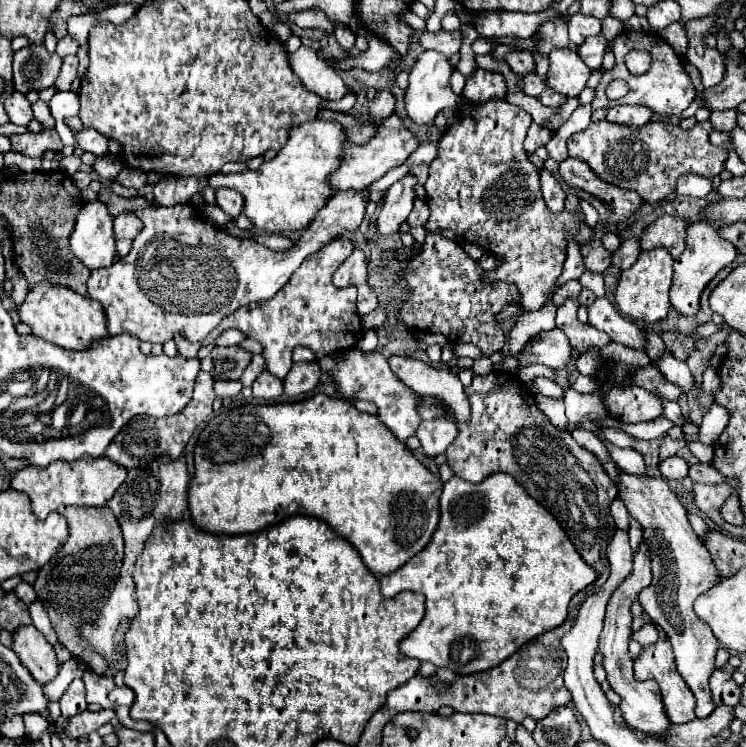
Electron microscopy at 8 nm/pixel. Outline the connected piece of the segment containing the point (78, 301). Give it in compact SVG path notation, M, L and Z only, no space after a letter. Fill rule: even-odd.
M37 282L27 292L25 302L17 306L17 314L35 336L67 350L85 350L95 338L107 336L103 308L95 300L77 294L67 286L55 286L53 282Z

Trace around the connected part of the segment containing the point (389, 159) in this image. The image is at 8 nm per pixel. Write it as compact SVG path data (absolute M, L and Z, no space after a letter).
M391 116L387 118L387 122L383 122L383 126L377 128L377 134L367 142L367 144L353 144L353 142L345 142L343 144L343 160L341 166L329 174L327 182L331 186L333 192L361 192L365 190L373 180L379 180L385 172L389 172L395 166L401 166L411 152L415 152L419 146L417 138L403 126L403 120L399 116Z

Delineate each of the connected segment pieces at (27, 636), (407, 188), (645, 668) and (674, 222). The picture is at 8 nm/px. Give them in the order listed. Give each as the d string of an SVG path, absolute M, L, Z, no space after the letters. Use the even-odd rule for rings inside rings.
M33 624L19 626L13 632L11 648L17 652L21 662L31 670L31 674L35 676L37 682L47 684L57 676L59 666L57 666L55 650L45 640L45 636L39 630L35 630Z
M407 174L399 182L395 182L383 198L383 208L377 218L377 228L381 234L389 236L399 230L399 226L407 220L409 212L413 210L413 200L415 200L415 186L417 186L417 176Z
M659 640L657 644L643 648L635 662L635 678L655 680L659 684L669 722L685 724L695 718L695 698L677 672L673 650L667 640Z
M663 214L641 232L641 236L639 236L641 250L665 246L673 258L679 258L683 252L683 246L685 246L685 230L687 230L685 220Z

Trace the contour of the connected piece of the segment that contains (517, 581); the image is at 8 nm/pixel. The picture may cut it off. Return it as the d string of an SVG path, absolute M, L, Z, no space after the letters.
M499 472L487 476L479 484L471 484L453 476L443 486L441 518L431 542L405 566L379 578L383 596L411 590L421 592L427 598L425 618L401 640L401 652L419 662L431 662L437 668L449 668L455 674L469 676L499 666L525 642L557 628L567 618L569 600L597 578L595 570L579 558L571 542L569 550L565 542L569 542L569 538L559 522L555 522L555 518L539 506L515 478Z

